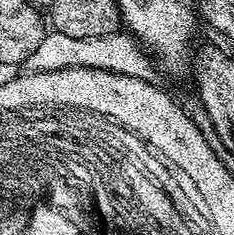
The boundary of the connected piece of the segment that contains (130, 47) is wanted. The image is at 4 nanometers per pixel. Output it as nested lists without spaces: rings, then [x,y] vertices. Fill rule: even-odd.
[[[52,29],[45,34],[44,40],[30,53],[27,66],[37,71],[70,71],[73,69],[91,69],[93,71],[110,71],[114,75],[130,75],[133,79],[145,78],[143,46],[131,34],[117,33],[79,39],[66,37],[66,33]]]

